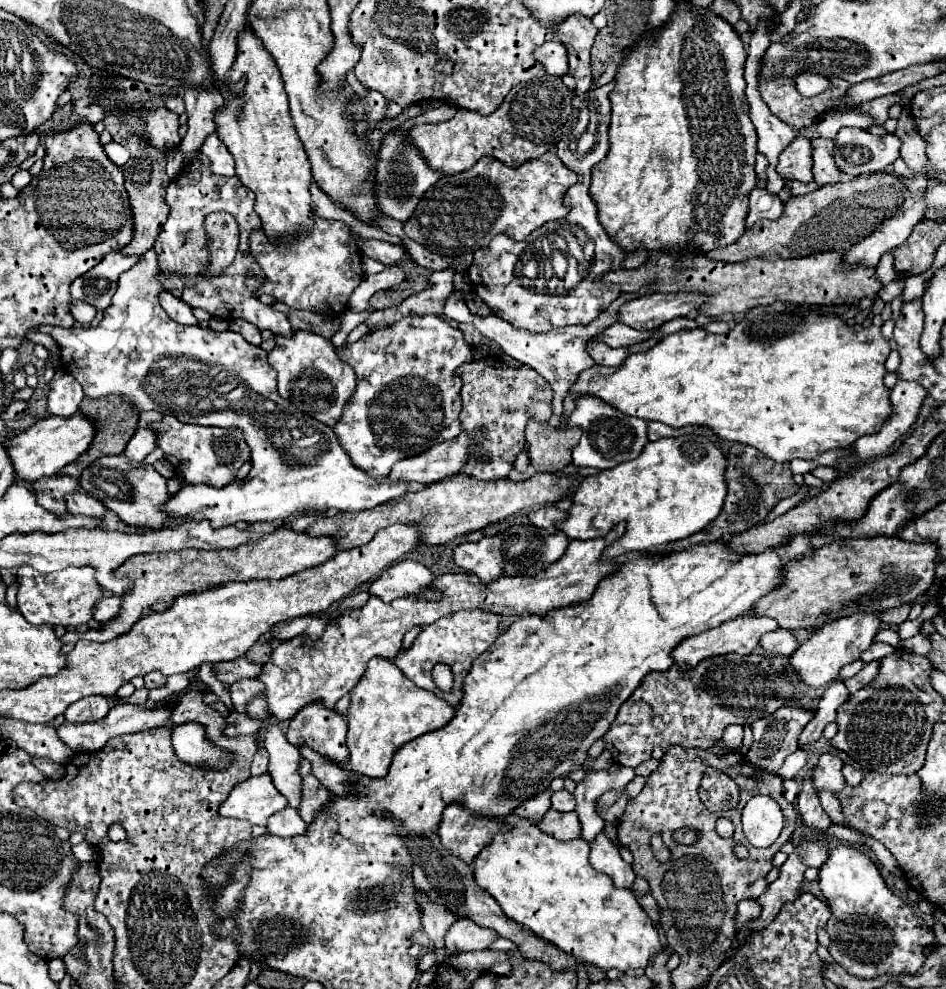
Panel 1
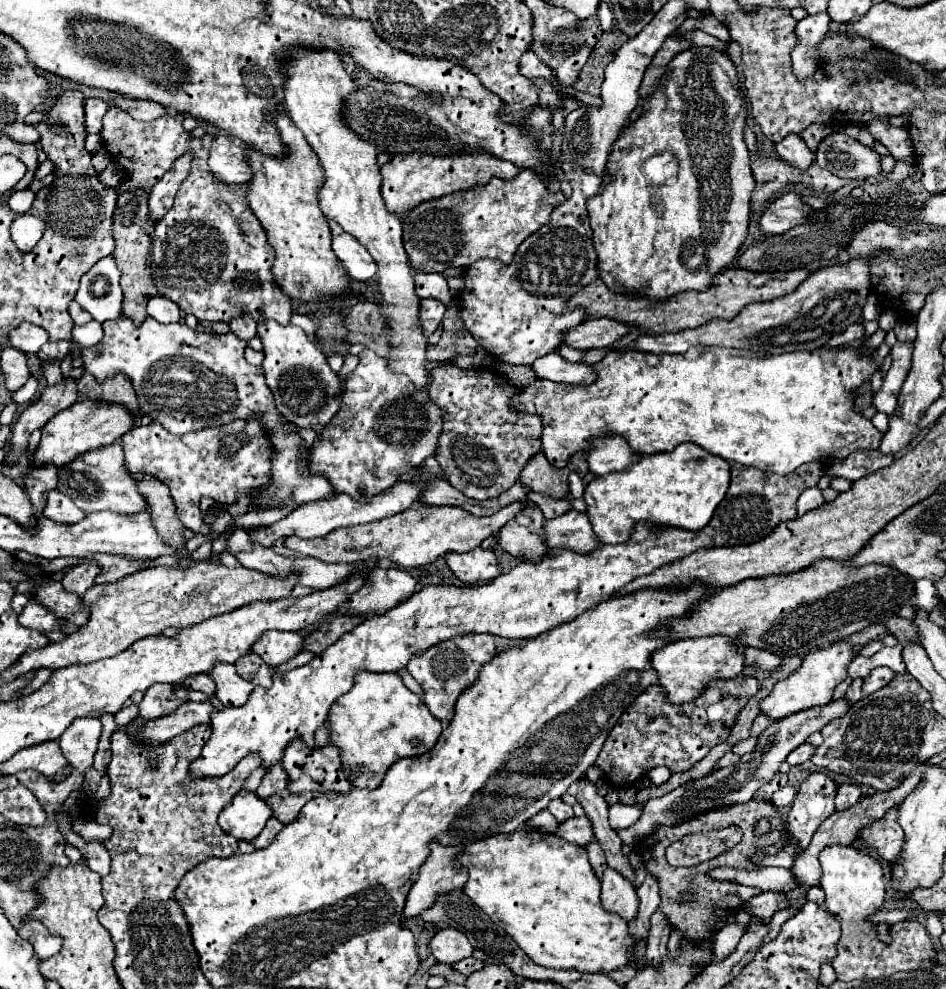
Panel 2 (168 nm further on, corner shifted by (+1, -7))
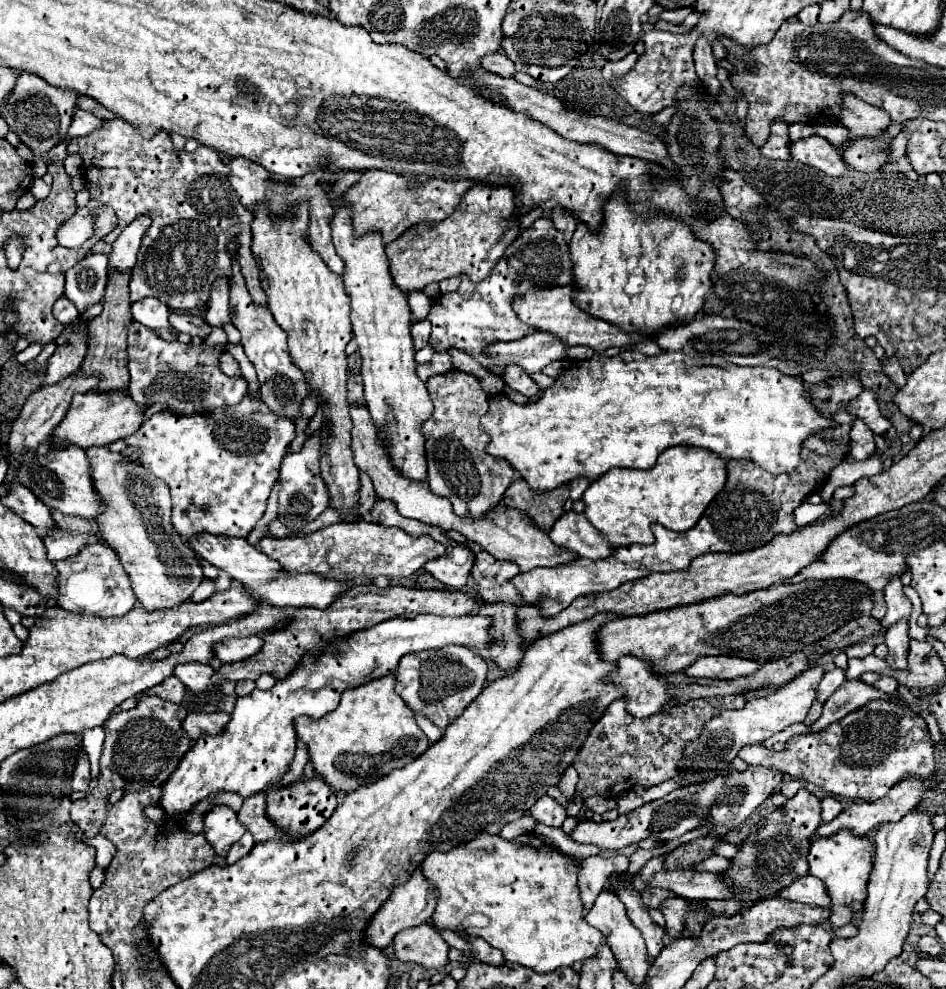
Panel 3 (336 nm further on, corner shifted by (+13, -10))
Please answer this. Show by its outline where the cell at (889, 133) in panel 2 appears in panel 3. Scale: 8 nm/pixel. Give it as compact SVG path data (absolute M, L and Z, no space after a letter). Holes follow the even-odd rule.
M850 94L844 98L842 112L844 114L840 116L840 122L850 130L852 138L880 136L890 126L890 118L884 110L870 106Z

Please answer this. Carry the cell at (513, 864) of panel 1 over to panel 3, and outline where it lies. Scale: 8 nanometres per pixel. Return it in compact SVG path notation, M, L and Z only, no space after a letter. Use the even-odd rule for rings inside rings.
M480 834L450 852L432 852L420 868L440 894L432 922L458 935L482 936L490 946L502 950L508 962L534 968L536 972L552 972L560 966L572 966L594 958L598 948L606 944L604 934L584 920L584 904L576 882L578 866L536 836L522 834L514 840L504 840L502 836Z

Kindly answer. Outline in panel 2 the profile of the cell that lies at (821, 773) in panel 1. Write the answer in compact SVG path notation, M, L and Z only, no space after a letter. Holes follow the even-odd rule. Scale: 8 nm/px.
M812 773L798 789L790 813L784 821L784 829L790 839L798 841L798 853L802 853L820 827L824 819L828 819L834 809L836 783L824 773Z

